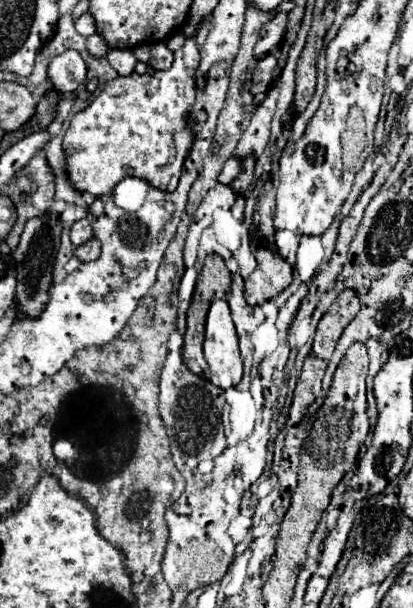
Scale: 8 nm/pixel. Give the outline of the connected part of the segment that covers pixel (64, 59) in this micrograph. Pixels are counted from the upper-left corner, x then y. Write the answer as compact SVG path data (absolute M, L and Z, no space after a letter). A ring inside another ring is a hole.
M66 51L54 57L48 65L48 81L60 93L76 91L86 79L86 63L78 55L78 51Z

